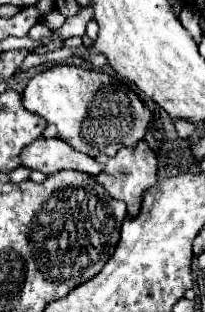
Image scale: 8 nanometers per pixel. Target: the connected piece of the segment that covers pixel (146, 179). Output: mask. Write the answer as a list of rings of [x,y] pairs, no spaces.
[[[140,140],[136,146],[122,148],[116,156],[108,156],[102,160],[106,166],[106,172],[100,174],[98,182],[108,190],[108,194],[116,200],[126,202],[128,206],[128,214],[134,218],[138,216],[138,210],[142,206],[142,196],[144,192],[156,184],[156,170],[158,170],[158,158],[154,154],[154,150],[148,146],[148,142]]]

